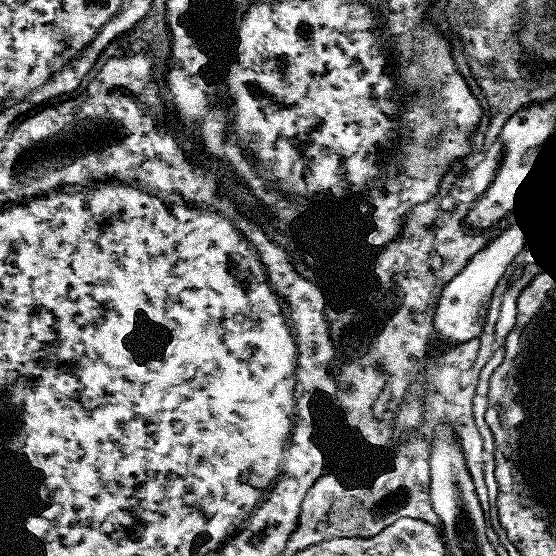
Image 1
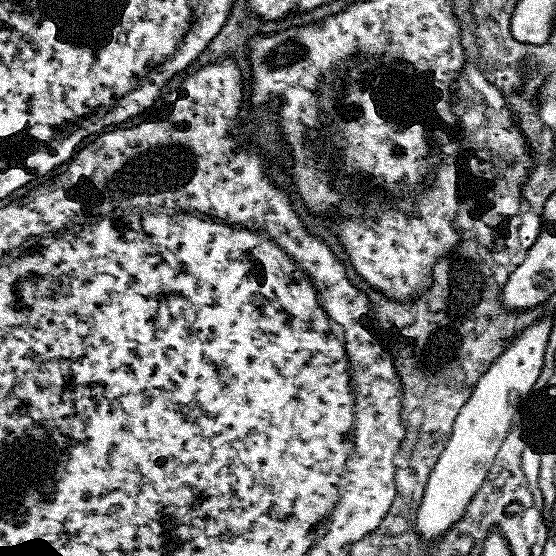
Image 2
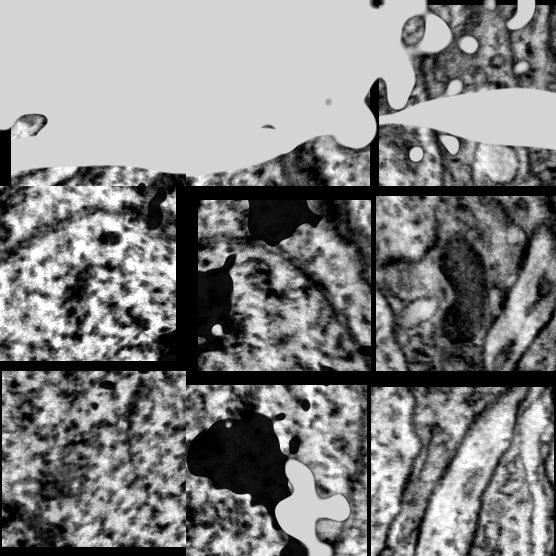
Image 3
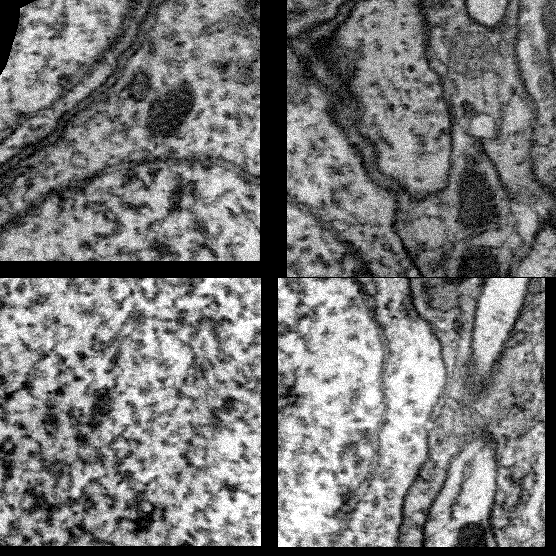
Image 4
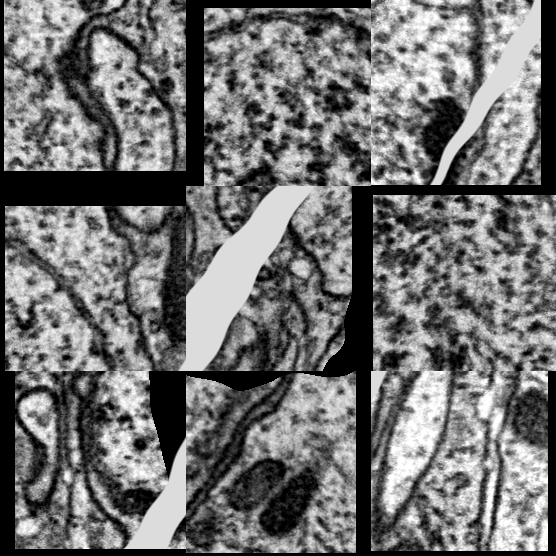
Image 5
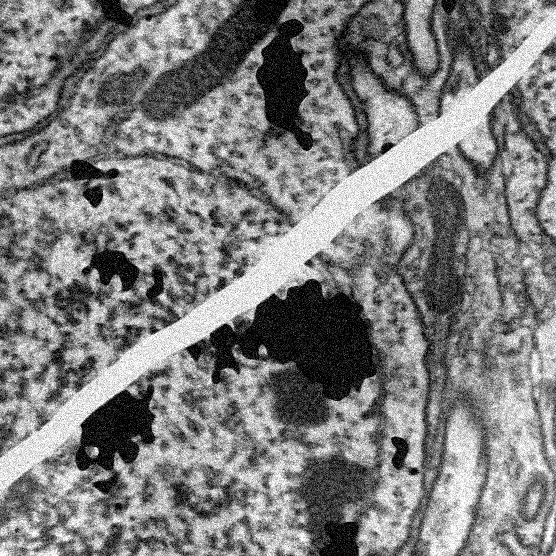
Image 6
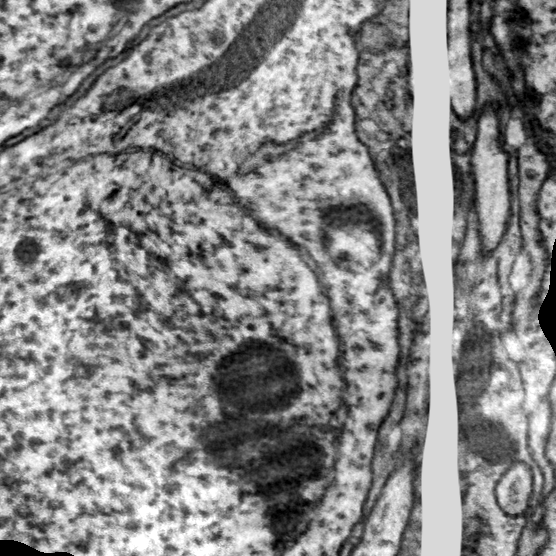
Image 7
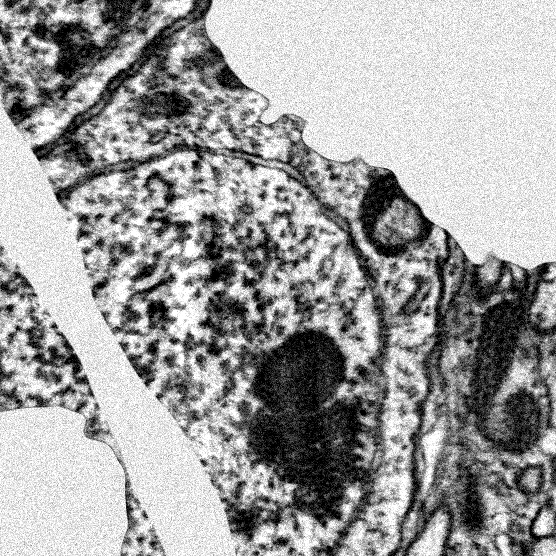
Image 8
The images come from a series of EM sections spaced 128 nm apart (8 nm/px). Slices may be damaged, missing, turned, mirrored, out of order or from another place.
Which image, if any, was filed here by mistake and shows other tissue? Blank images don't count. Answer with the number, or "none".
none

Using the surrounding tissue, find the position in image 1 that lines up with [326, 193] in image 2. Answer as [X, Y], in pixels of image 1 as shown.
[267, 151]

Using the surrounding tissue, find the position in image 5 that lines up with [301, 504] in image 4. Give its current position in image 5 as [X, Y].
[395, 177]

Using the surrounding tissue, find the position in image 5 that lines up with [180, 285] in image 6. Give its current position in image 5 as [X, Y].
[327, 138]

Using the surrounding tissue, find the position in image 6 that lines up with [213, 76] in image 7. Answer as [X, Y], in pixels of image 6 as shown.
[196, 75]

